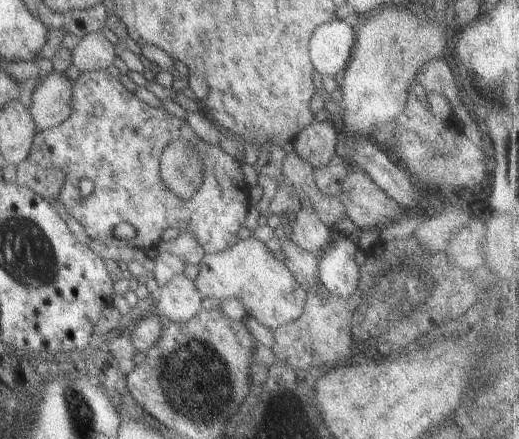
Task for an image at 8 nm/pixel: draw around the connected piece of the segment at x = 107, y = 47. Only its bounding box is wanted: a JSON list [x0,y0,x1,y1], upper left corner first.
[71,30,114,73]

